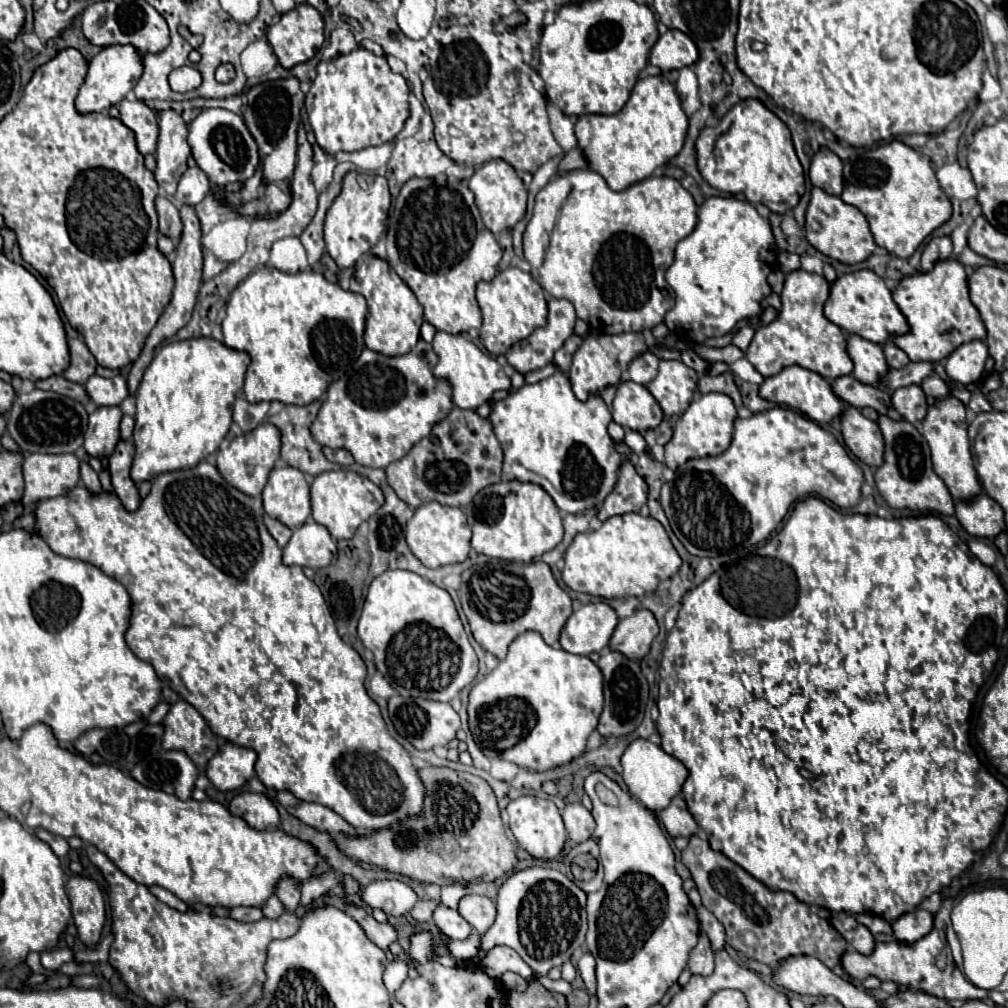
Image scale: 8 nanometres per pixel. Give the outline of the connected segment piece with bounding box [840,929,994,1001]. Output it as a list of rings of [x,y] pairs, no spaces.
[[[932,929],[926,937],[914,941],[914,943],[898,943],[898,941],[888,941],[888,943],[876,943],[876,949],[870,955],[862,955],[858,951],[846,951],[840,957],[840,965],[842,969],[854,977],[854,979],[866,979],[870,975],[878,977],[880,981],[894,981],[900,983],[904,987],[912,987],[912,989],[922,989],[930,995],[936,995],[940,999],[960,999],[960,1001],[968,1001],[968,999],[990,999],[994,993],[984,991],[980,987],[974,987],[966,975],[956,967],[948,967],[946,971],[936,967],[936,955],[944,949],[944,943],[938,935],[938,929]]]

